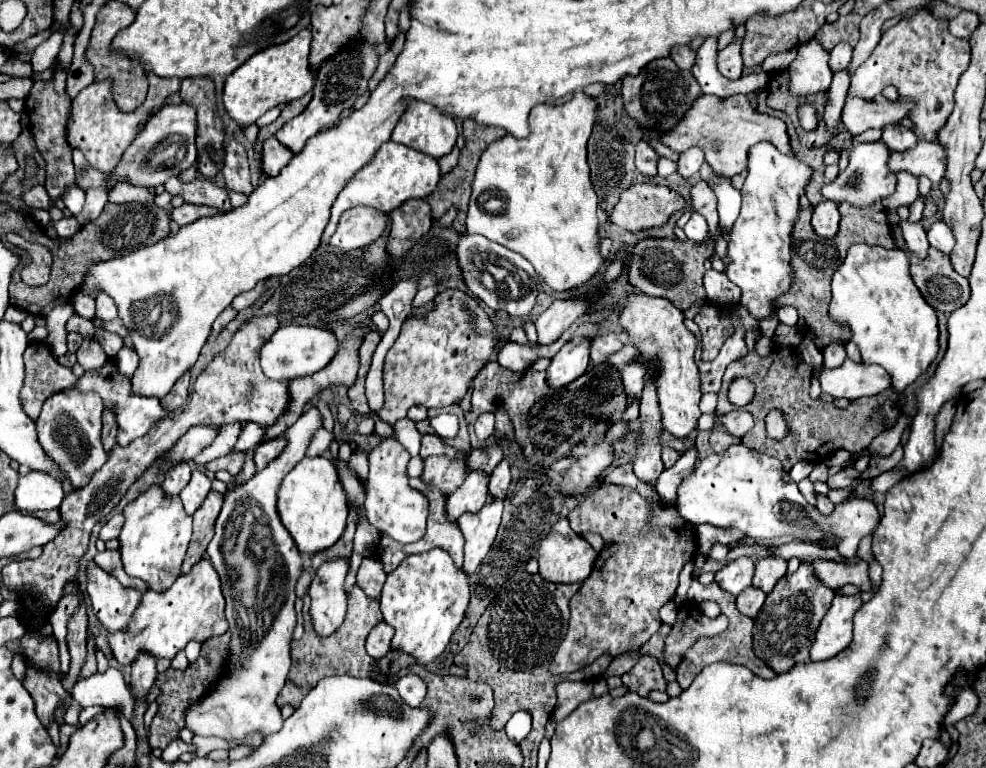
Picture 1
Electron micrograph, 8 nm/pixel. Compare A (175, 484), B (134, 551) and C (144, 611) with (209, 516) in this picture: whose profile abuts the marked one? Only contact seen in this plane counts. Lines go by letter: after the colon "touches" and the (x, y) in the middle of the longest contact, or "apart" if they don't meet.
A: apart
B: touches (188, 544)
C: touches (191, 567)

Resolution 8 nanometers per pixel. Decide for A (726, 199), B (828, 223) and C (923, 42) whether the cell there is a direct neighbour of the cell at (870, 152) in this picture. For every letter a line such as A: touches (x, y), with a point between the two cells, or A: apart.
A: apart
B: touches (830, 200)
C: apart

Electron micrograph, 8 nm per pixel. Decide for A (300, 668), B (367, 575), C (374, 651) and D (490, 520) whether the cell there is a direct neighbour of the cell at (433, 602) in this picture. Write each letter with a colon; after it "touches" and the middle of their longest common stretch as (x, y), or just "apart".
A: touches (380, 610)
B: touches (382, 586)
C: touches (392, 629)
D: touches (464, 572)

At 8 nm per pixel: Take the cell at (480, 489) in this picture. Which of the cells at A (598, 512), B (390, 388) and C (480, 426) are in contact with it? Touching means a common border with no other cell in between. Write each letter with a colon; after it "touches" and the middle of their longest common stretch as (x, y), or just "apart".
A: apart
B: apart
C: apart

